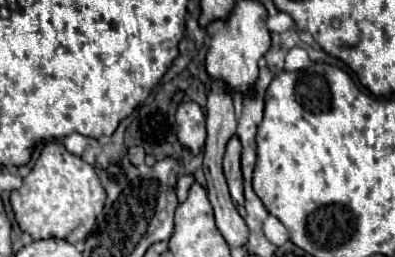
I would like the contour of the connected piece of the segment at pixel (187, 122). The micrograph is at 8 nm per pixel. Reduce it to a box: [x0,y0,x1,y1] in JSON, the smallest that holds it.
[177,103,205,155]

